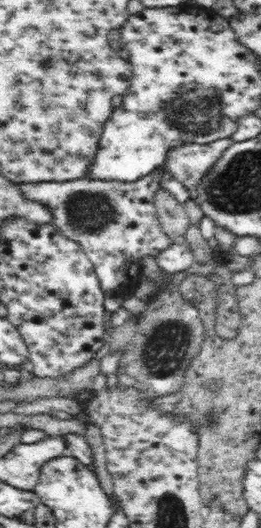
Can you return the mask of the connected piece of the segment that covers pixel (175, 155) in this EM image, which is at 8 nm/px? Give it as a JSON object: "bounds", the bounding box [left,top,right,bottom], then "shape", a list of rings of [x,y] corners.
{"bounds":[167,138,234,200],"shape":[[[232,138],[217,139],[209,144],[186,144],[173,150],[167,155],[167,172],[185,185],[192,200],[197,198],[197,185],[201,183],[207,171],[214,169],[217,161],[224,152],[234,145]]]}

